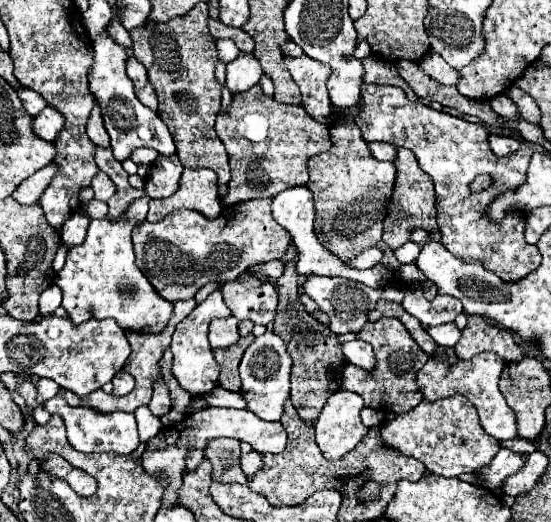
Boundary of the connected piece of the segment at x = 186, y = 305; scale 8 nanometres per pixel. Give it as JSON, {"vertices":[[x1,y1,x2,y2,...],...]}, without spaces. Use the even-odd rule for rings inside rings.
{"vertices":[[190,298,190,300,182,300,182,302,174,302,174,318,172,318,172,322,168,324,168,330,170,332,174,332,174,326,182,320,182,318,186,318,192,310,196,308,196,300,194,298]]}

